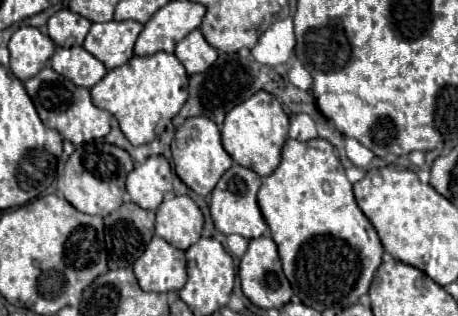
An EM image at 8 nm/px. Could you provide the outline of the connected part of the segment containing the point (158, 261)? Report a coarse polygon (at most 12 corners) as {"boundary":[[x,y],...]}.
{"boundary":[[157,235],[133,263],[143,291],[179,291],[185,253]]}

